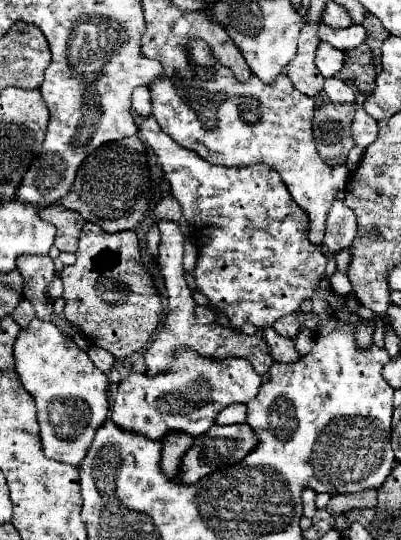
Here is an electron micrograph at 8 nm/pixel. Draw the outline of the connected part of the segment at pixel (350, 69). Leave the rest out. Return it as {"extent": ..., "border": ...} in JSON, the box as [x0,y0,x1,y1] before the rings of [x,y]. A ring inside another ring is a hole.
{"extent":[335,44,377,96],"border":[[[361,44],[345,52],[345,66],[335,74],[335,78],[357,84],[361,94],[369,96],[375,90],[375,78],[377,78],[371,48],[367,44]]]}

